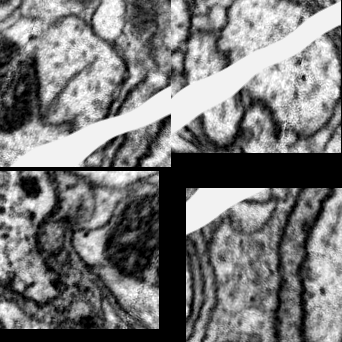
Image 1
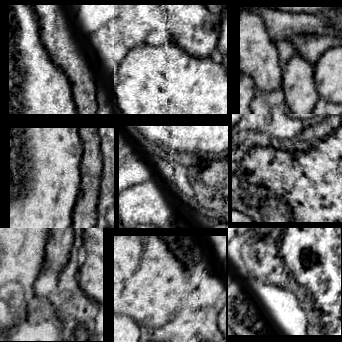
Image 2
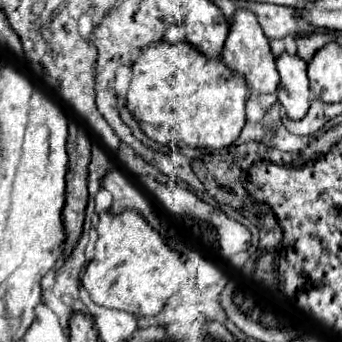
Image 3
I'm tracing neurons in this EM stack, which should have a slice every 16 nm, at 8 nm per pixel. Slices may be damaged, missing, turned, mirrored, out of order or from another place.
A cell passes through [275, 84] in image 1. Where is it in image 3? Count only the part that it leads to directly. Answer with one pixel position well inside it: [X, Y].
[178, 98]

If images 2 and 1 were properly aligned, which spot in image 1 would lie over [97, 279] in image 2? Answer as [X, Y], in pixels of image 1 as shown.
[108, 67]

